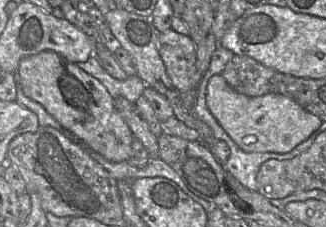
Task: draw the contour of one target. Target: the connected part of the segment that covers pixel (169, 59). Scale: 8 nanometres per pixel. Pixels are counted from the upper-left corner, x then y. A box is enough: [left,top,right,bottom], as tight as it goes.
[159,28,202,92]

